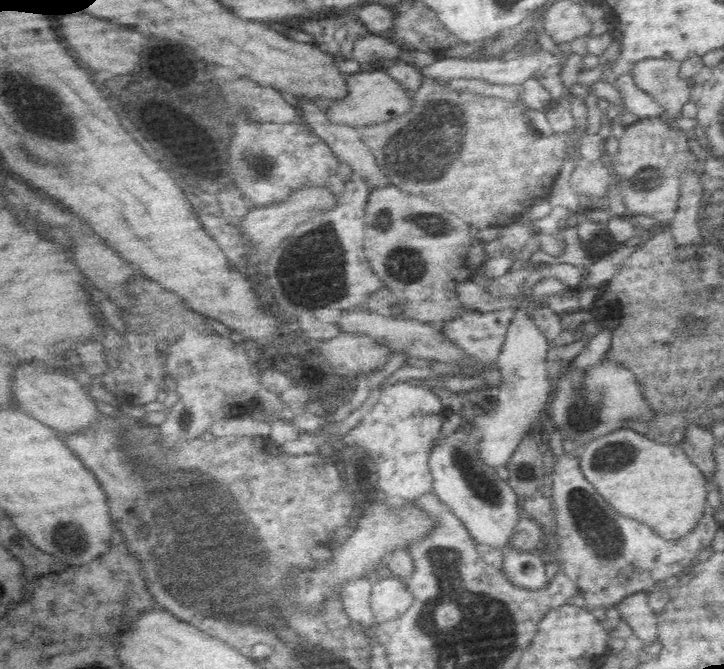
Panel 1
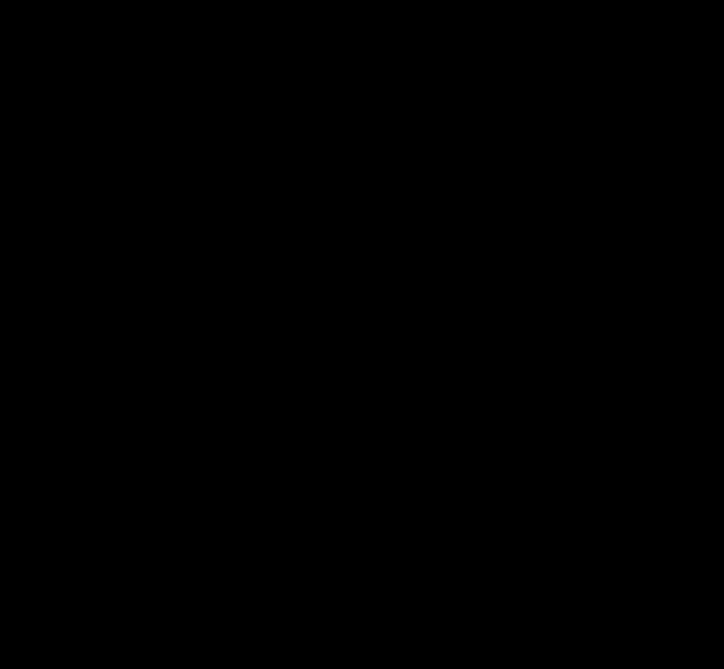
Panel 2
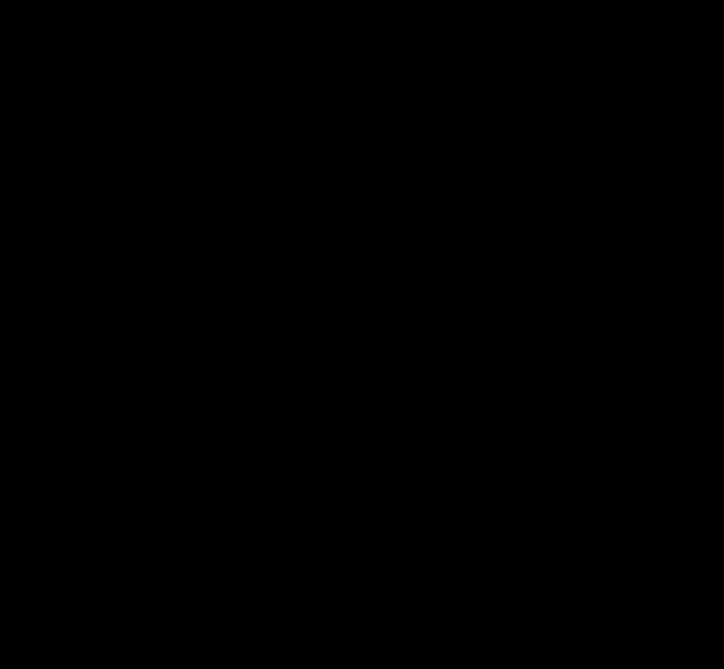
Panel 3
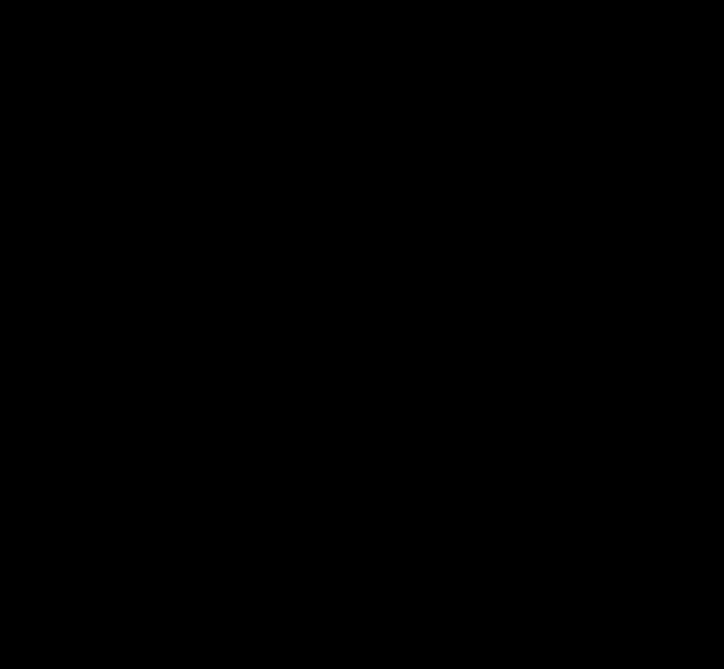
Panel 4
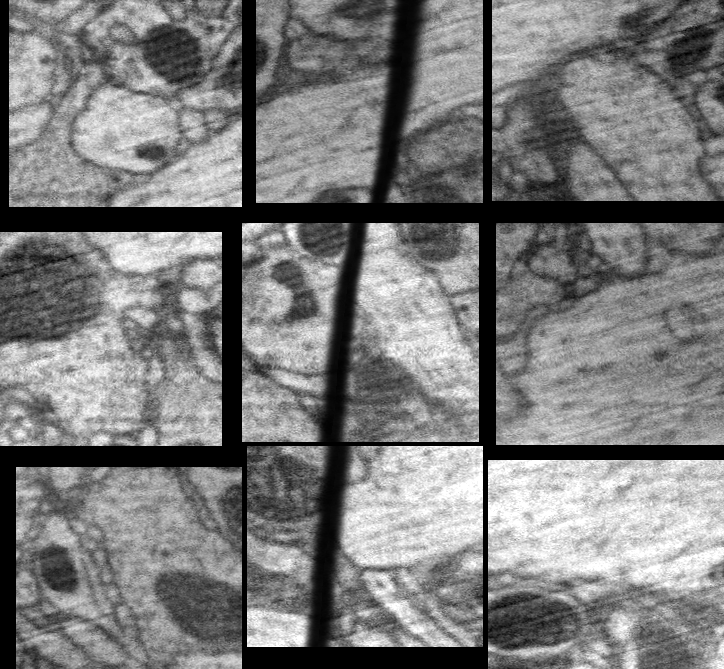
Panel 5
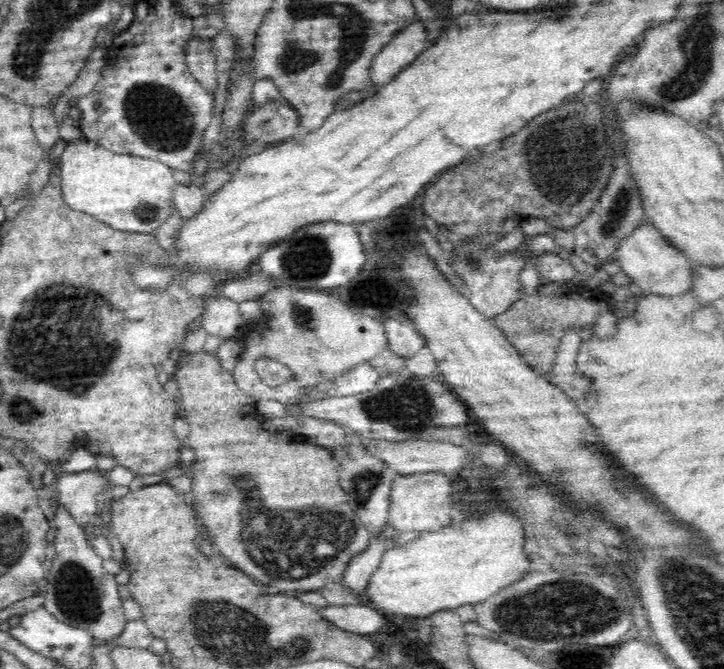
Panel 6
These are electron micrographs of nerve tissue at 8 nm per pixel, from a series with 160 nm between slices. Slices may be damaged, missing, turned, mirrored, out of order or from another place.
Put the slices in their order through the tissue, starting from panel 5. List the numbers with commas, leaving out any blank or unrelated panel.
5, 6, 1

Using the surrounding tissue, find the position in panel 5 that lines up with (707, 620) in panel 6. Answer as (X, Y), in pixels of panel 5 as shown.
(653, 643)

